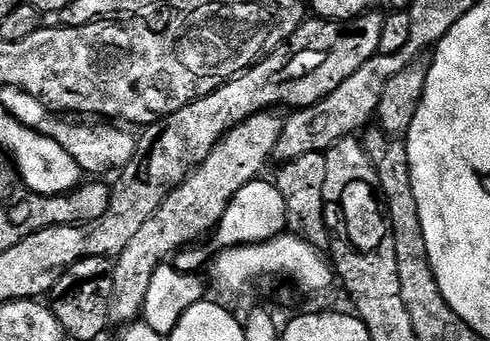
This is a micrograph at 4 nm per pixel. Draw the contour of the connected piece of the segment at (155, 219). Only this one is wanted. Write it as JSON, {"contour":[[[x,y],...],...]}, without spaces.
{"contour":[[[260,111],[255,117],[251,117],[247,121],[243,121],[239,125],[235,125],[235,129],[228,131],[223,138],[215,145],[215,149],[211,149],[211,153],[207,158],[193,168],[193,171],[179,186],[166,197],[163,205],[159,205],[159,209],[155,209],[155,213],[151,217],[147,217],[147,221],[143,224],[143,229],[139,229],[139,233],[135,233],[135,238],[127,244],[127,249],[123,249],[123,253],[117,256],[113,265],[113,306],[114,312],[121,311],[121,315],[125,321],[133,321],[141,315],[141,310],[147,299],[147,288],[151,285],[151,277],[155,277],[155,269],[168,264],[169,259],[176,251],[184,252],[186,249],[192,248],[205,234],[215,232],[220,222],[223,221],[223,215],[227,212],[227,207],[231,204],[232,198],[249,182],[256,180],[261,170],[269,163],[269,158],[274,158],[277,150],[277,142],[279,141],[279,133],[283,133],[283,125],[285,119],[280,114],[273,111]]]}

